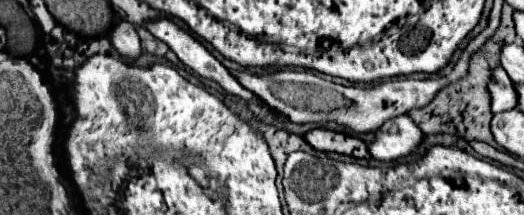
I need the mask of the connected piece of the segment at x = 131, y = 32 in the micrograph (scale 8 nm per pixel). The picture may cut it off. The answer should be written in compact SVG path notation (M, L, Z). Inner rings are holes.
M118 22L112 32L114 48L130 60L138 60L142 56L142 42L136 28L130 22Z

